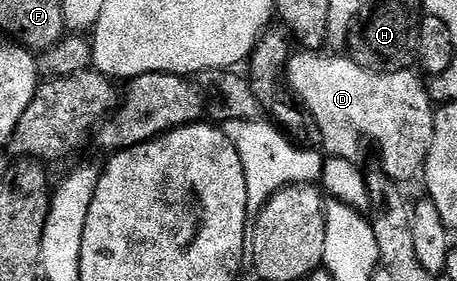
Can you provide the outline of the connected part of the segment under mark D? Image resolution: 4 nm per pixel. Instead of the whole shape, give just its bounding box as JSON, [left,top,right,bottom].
[286,51,436,183]

